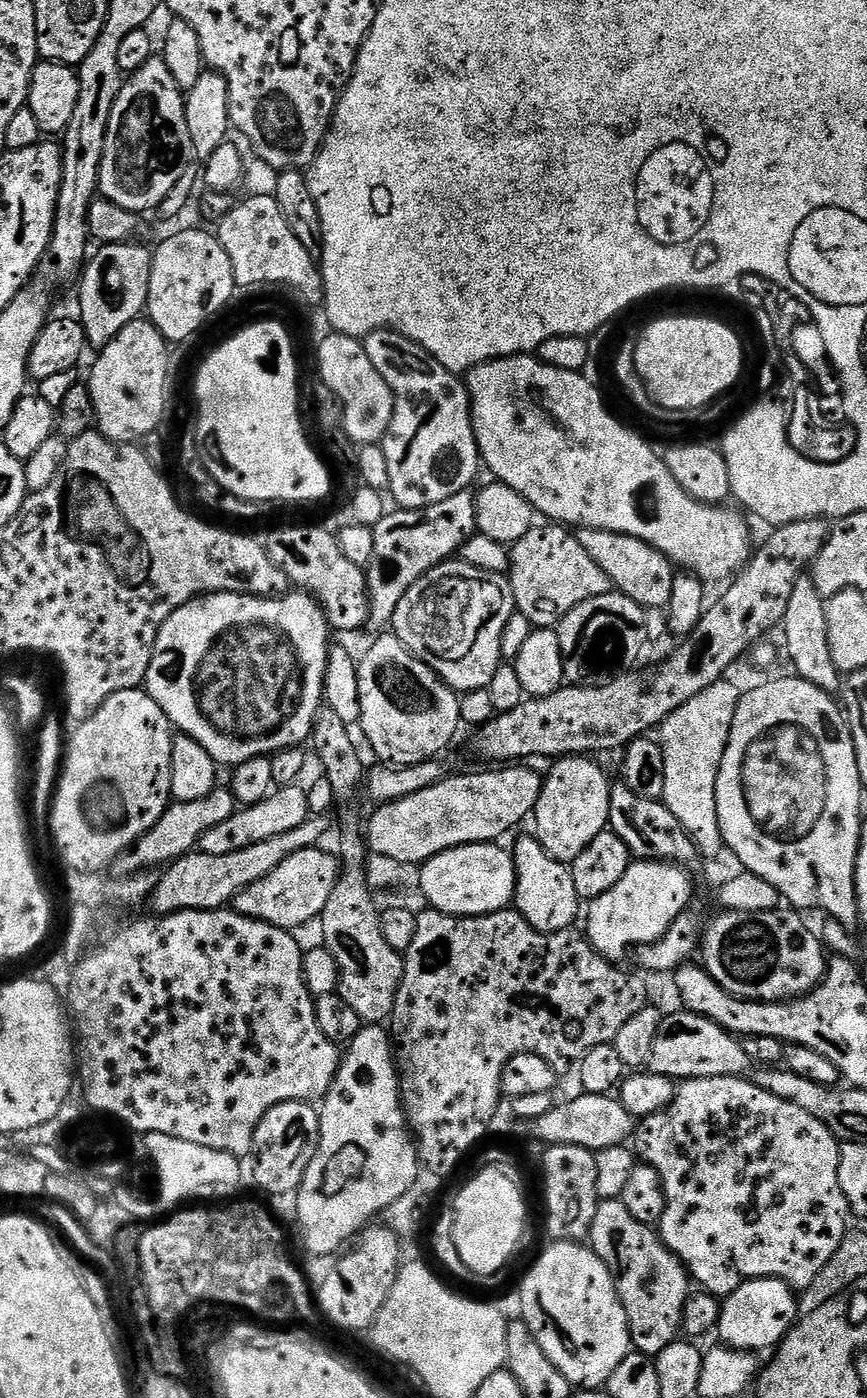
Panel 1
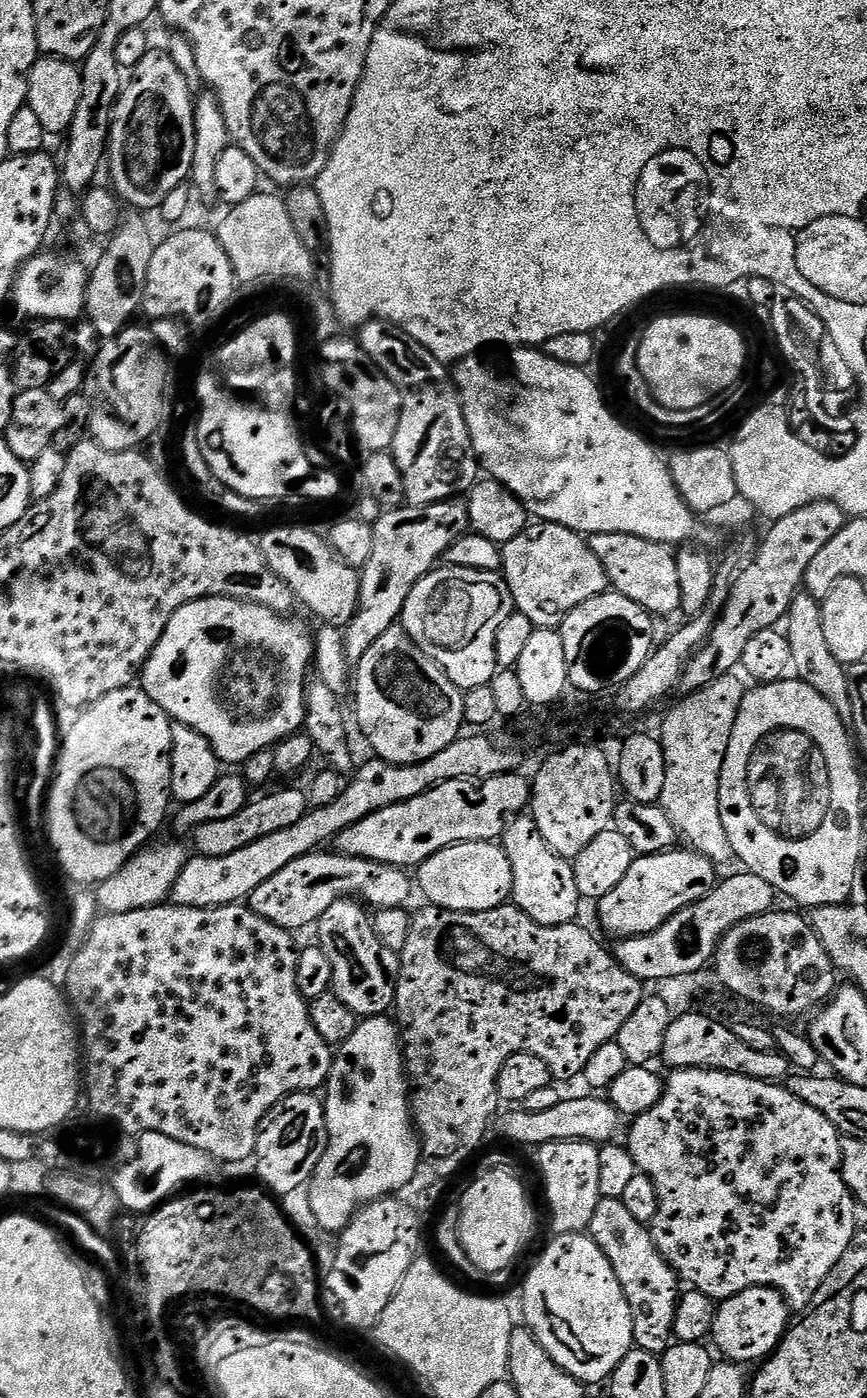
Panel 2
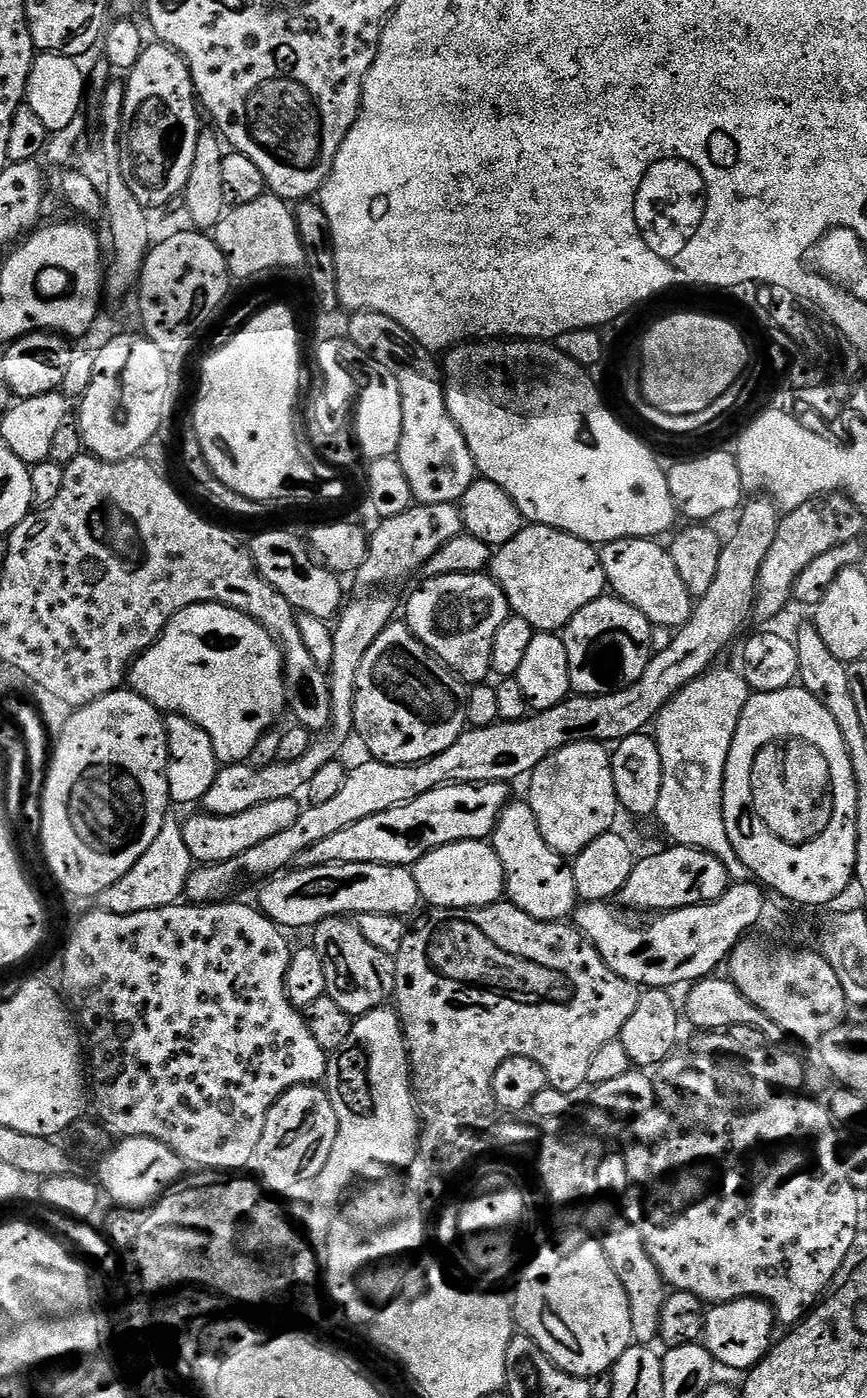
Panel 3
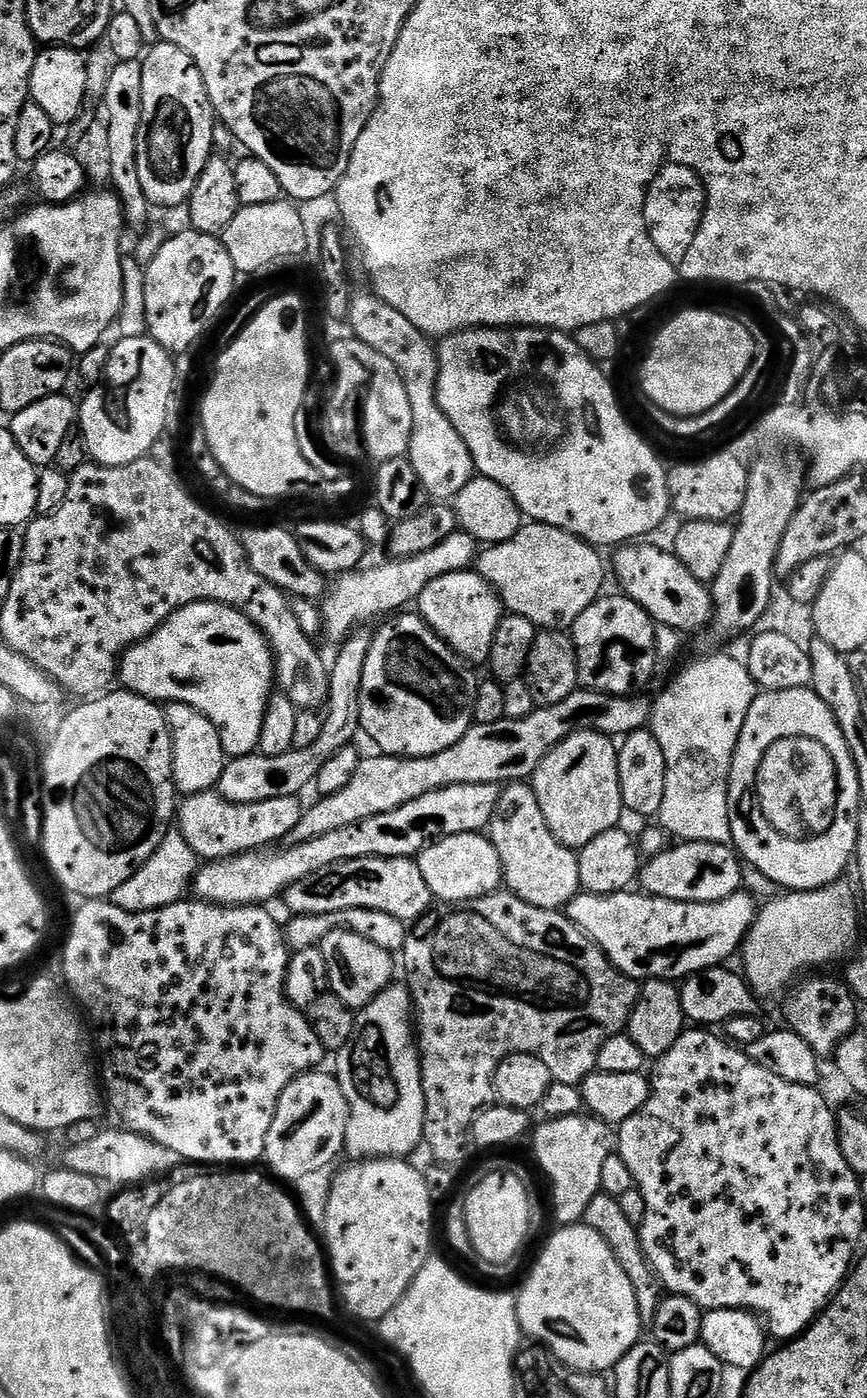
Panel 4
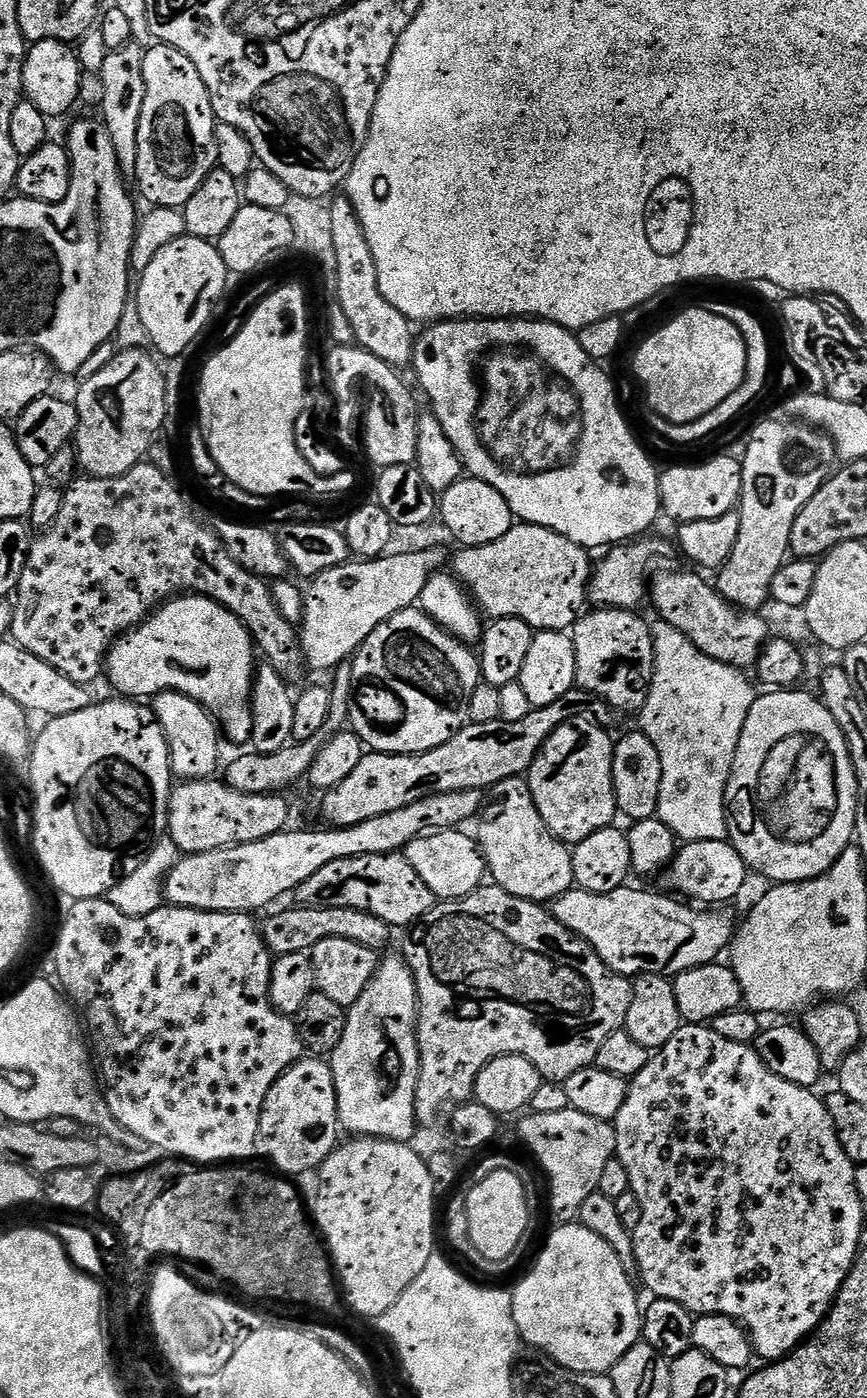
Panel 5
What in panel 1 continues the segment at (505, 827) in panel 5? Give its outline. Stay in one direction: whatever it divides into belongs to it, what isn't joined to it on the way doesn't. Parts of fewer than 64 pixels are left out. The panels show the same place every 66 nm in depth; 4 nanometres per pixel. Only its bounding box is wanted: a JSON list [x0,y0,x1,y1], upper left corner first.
[514,834,582,932]

